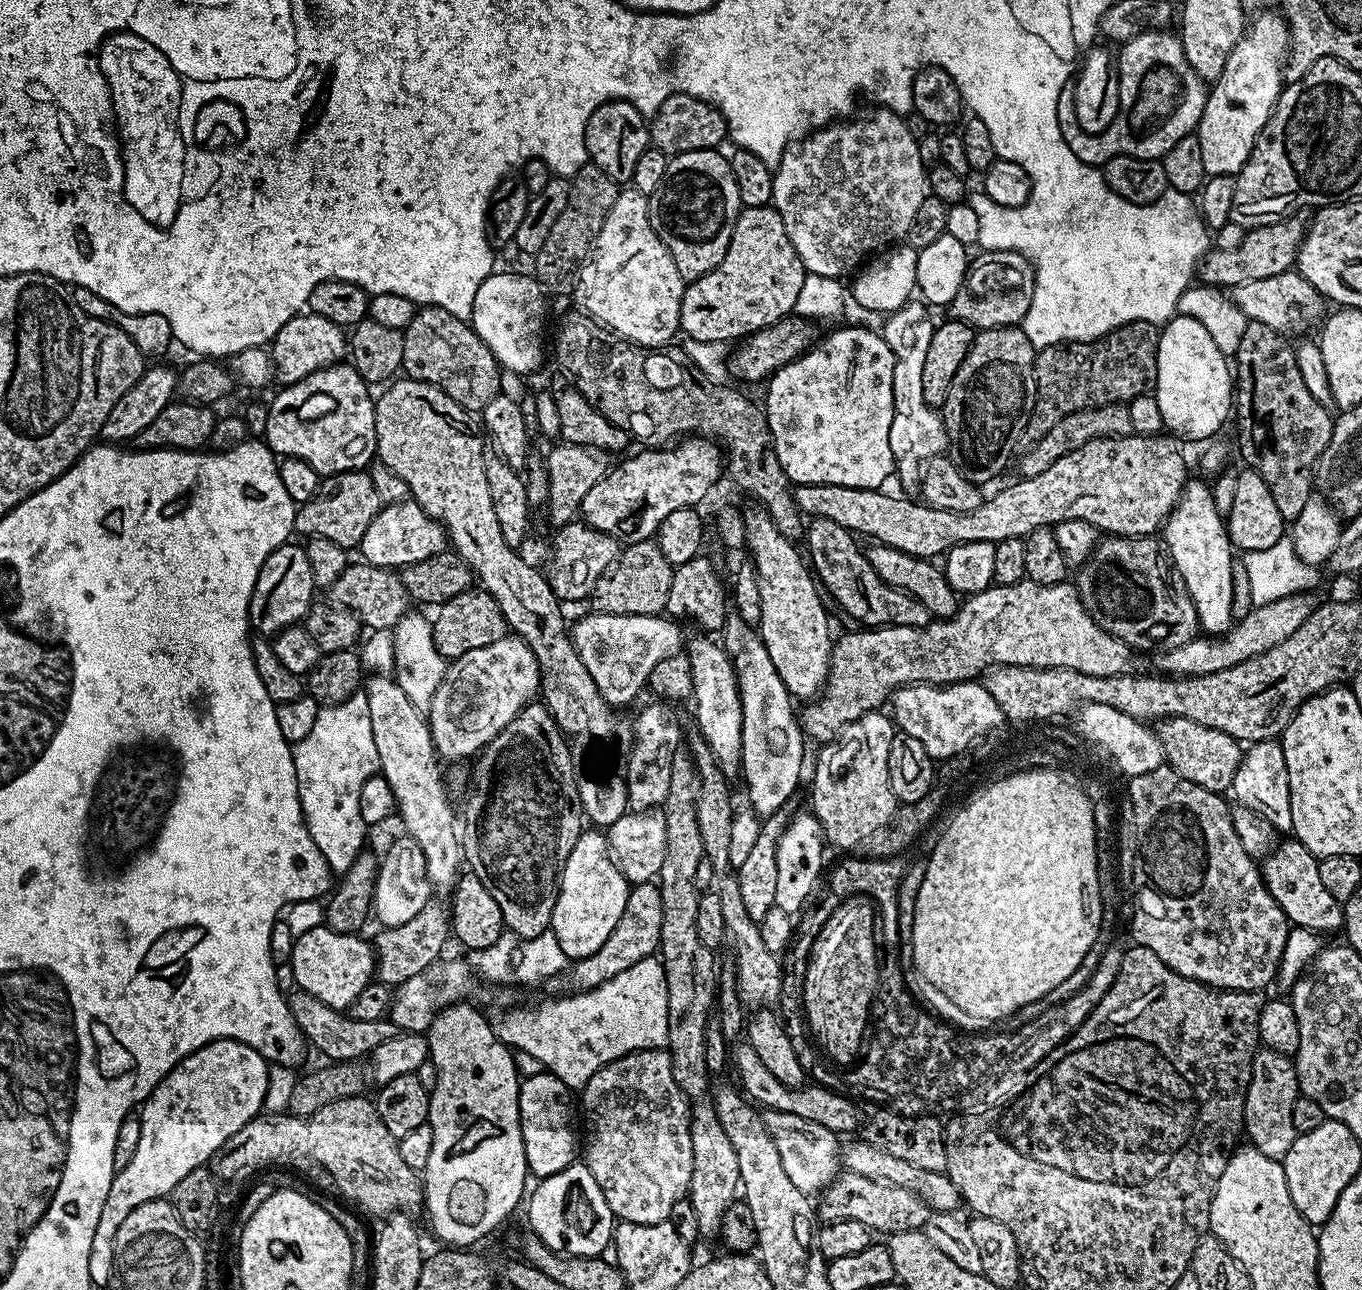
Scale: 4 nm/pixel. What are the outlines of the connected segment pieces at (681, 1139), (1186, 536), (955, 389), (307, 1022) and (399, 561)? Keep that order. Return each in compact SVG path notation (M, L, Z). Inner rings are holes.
M643 1048L641 1052L631 1052L606 1066L602 1066L593 1076L584 1083L582 1089L584 1095L584 1128L588 1133L582 1136L582 1160L594 1174L594 1182L602 1190L606 1198L606 1206L610 1206L613 1217L617 1221L626 1224L662 1224L672 1215L674 1202L681 1199L687 1193L690 1174L692 1173L692 1147L690 1146L690 1122L692 1114L687 1098L682 1094L678 1082L674 1082L674 1070L672 1069L672 1056L667 1050L658 1048Z
M1189 479L1168 519L1162 525L1162 543L1168 549L1180 577L1186 582L1188 597L1196 607L1199 627L1208 634L1223 634L1232 619L1232 562L1234 549L1228 539L1225 517L1214 506L1211 487Z
M1013 326L1011 328L985 328L977 331L972 337L972 345L966 354L966 358L962 362L962 366L958 366L958 374L954 374L954 382L950 382L950 390L946 394L946 402L942 409L942 419L944 422L944 429L948 435L947 451L950 453L951 459L965 473L971 484L977 486L984 486L987 482L988 476L996 476L1008 464L1008 459L1012 456L1012 451L1018 448L1018 441L1020 436L1024 433L1026 422L1032 413L1032 407L1036 401L1036 380L1034 379L1034 362L1036 361L1037 349L1033 348L1030 338L1026 338L1023 327Z
M299 990L293 991L293 996L287 997L288 1008L305 1041L312 1044L327 1059L332 1062L345 1060L363 1061L374 1049L382 1046L382 1042L390 1042L390 1038L401 1035L400 1027L385 1018L374 1022L362 1022L362 1018L354 1018L343 1011L326 1006L326 1002L318 1002L310 994Z
M409 498L401 504L386 504L381 507L374 522L366 526L366 534L362 534L362 542L358 545L363 563L373 564L379 568L399 570L408 564L422 562L434 554L445 551L446 533L443 524L439 524L433 516L428 516L422 506Z

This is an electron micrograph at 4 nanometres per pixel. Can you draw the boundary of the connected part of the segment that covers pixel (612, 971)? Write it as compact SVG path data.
M655 883L635 885L629 891L626 910L622 910L622 918L618 918L618 926L614 926L610 938L606 938L594 954L571 965L572 980L577 984L575 987L580 990L597 988L602 982L622 974L622 970L630 970L634 962L642 962L642 958L653 955L660 947L663 909L660 890Z

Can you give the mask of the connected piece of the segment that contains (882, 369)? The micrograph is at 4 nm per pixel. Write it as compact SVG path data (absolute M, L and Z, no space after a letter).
M840 328L828 337L808 349L803 356L791 360L786 366L773 372L767 381L768 397L762 400L766 409L770 434L772 435L771 449L775 452L782 470L788 475L793 485L798 484L833 484L834 486L850 486L851 488L879 489L888 480L888 475L894 472L894 453L890 450L890 426L896 411L892 397L892 379L894 378L894 354L879 331L867 332L864 328Z

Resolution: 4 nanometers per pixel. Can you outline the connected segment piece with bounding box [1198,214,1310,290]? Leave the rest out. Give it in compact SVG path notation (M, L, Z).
M1297 214L1273 220L1266 226L1249 228L1233 248L1213 247L1198 265L1198 280L1201 285L1230 290L1246 282L1258 282L1258 278L1274 278L1289 271L1295 265L1296 256L1308 233L1310 220L1307 215Z

